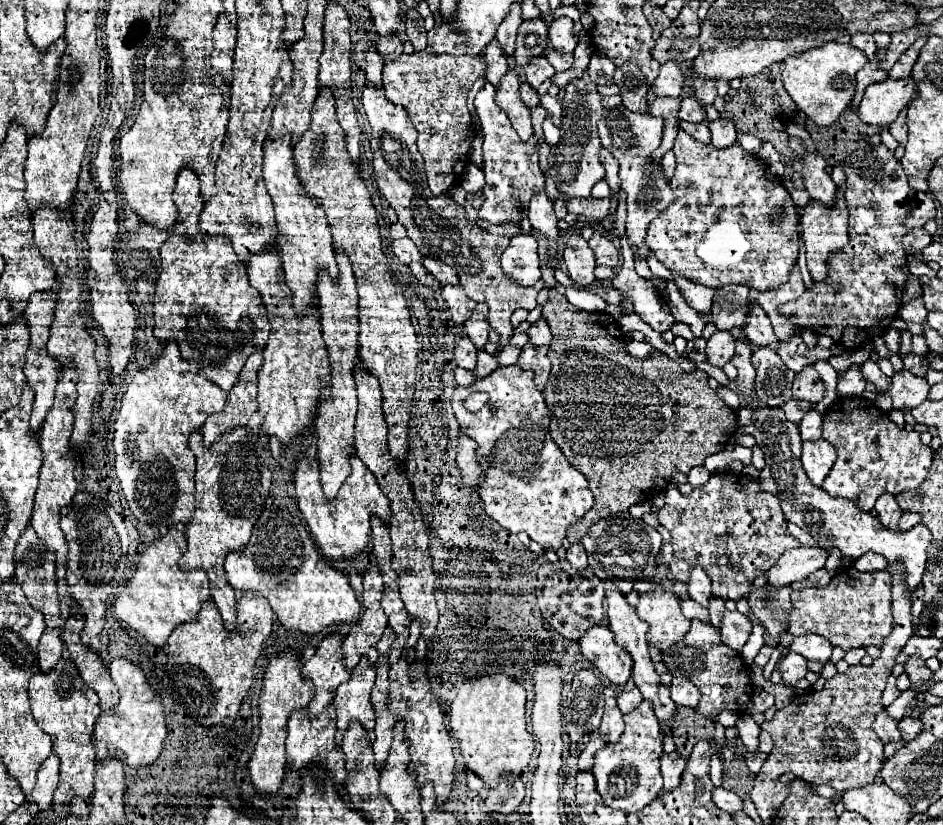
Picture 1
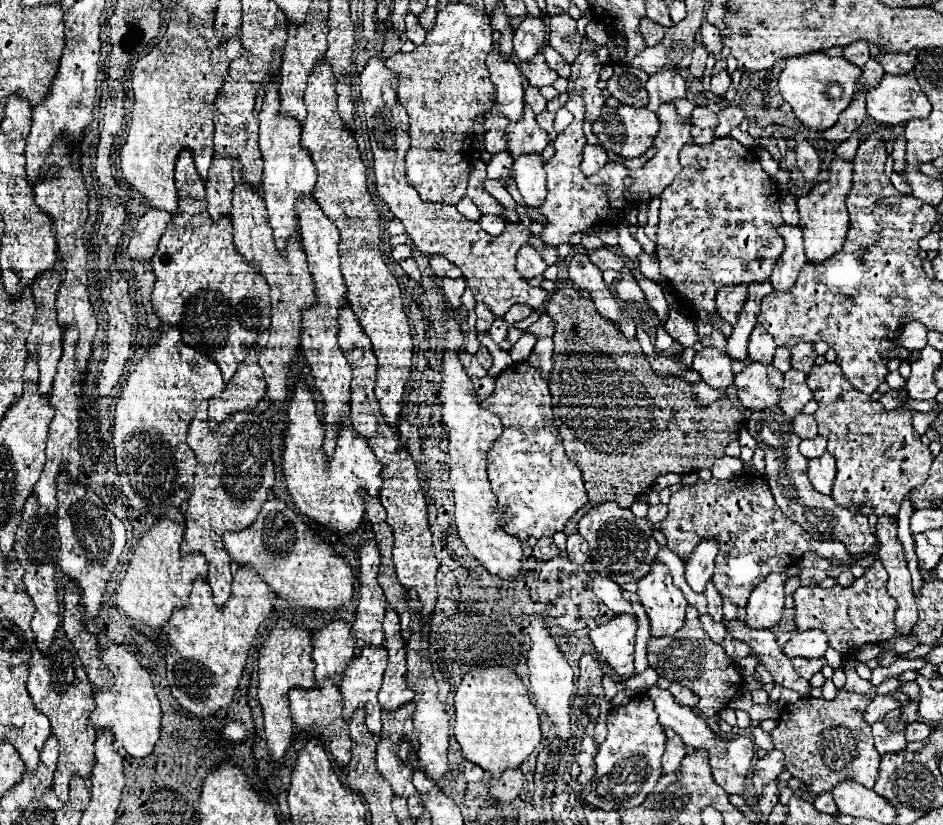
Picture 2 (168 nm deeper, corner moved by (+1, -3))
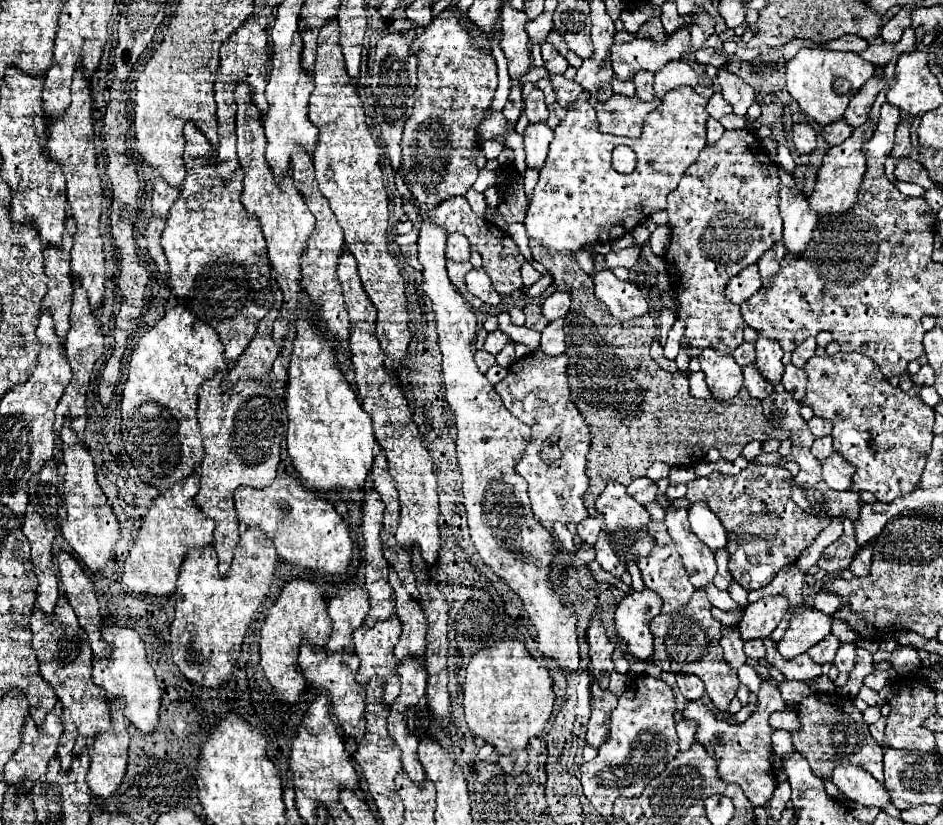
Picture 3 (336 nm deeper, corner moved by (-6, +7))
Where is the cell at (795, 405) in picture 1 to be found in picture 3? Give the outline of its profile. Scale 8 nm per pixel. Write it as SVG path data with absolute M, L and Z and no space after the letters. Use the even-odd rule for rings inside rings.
M812 417L808 421L808 425L810 425L810 431L814 433L814 437L826 437L832 433L832 421L826 421L822 417Z

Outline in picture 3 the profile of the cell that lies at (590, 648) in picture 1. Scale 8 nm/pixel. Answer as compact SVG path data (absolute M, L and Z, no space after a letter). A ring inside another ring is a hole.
M644 589L640 593L628 593L616 609L616 633L626 645L628 653L640 661L652 657L652 635L648 631L650 621L660 613L662 599L658 593Z

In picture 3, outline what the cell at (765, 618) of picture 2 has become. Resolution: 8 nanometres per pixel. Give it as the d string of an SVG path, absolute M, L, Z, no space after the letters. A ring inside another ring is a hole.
M772 595L772 597L764 597L756 603L750 603L744 609L744 615L738 623L738 633L740 633L742 641L770 637L772 631L782 621L788 607L790 607L790 603L784 595Z

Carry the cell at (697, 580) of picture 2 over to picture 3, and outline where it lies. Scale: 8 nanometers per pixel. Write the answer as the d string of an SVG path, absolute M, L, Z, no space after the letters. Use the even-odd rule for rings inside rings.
M698 501L694 505L690 505L690 531L704 543L710 547L710 551L718 551L722 547L726 547L728 543L728 533L722 527L720 519L708 509L706 503Z

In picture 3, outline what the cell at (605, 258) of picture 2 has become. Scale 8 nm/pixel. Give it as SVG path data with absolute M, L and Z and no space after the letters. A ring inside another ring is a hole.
M632 245L632 247L622 249L622 251L616 251L616 253L610 251L610 253L606 255L606 265L608 265L610 269L614 269L614 267L630 269L630 267L636 265L640 253L642 253L642 247L640 247L640 245Z

